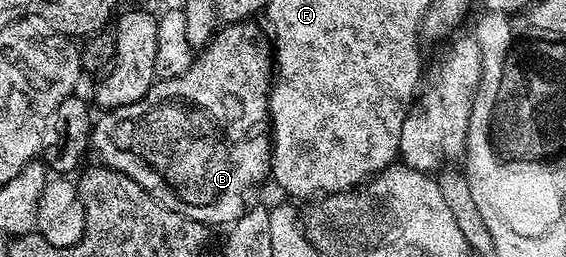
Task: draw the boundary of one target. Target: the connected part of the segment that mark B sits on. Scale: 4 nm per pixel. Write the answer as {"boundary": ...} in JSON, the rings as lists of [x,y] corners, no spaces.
{"boundary":[[[189,67],[184,76],[155,81],[136,104],[99,113],[92,122],[89,149],[98,153],[101,165],[136,180],[164,208],[203,222],[207,228],[226,228],[246,213],[246,193],[265,178],[267,181],[270,174],[270,108],[262,110],[262,100],[236,100],[246,102],[246,106],[236,104],[232,110],[226,108],[224,118],[215,117],[192,98],[192,72]]]}

